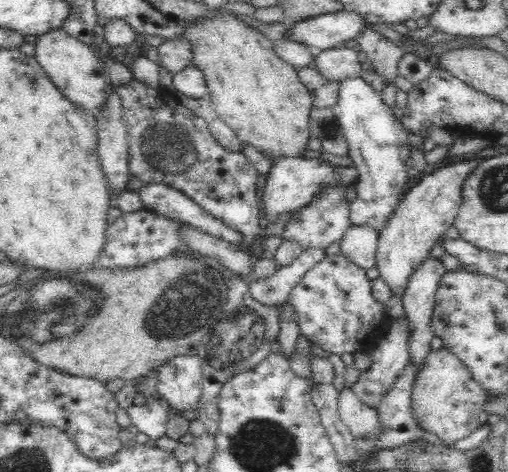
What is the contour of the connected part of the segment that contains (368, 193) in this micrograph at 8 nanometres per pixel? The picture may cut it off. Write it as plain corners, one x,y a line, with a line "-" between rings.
345,76
338,81
338,100
332,107
335,116
339,120
349,145
349,158
353,160
359,173
358,180
353,184
356,187
356,201
350,205
349,219
351,225
367,225
381,231
388,215
395,209
403,193
408,175
405,170
405,161
409,159
409,131
402,126
399,119
394,116
393,110
387,107
381,99
380,92
369,86
362,76

